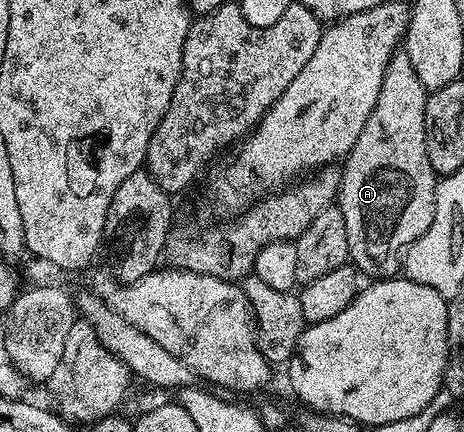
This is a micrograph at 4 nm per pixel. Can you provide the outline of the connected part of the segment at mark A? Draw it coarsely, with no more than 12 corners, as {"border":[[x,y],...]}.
{"border":[[393,54],[342,162],[348,256],[397,277],[434,220],[428,95]]}

